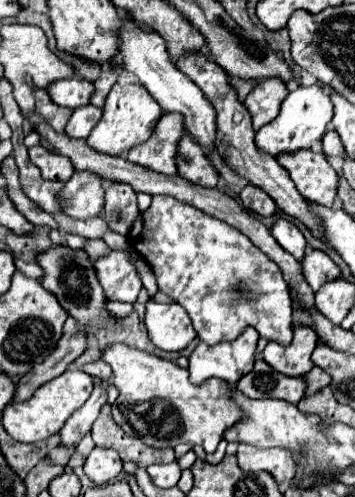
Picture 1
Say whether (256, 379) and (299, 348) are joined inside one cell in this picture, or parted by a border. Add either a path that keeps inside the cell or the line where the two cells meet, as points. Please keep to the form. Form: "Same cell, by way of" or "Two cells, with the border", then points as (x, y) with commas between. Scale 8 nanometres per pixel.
Two cells, with the border (259, 356), (264, 358), (264, 361), (267, 361), (268, 365), (275, 369), (275, 372), (284, 373), (285, 376), (303, 377)

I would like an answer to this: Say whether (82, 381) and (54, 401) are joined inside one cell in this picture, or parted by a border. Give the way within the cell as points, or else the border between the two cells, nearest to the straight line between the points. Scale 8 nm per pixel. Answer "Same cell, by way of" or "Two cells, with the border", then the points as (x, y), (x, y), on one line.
Same cell, by way of (67, 387)

